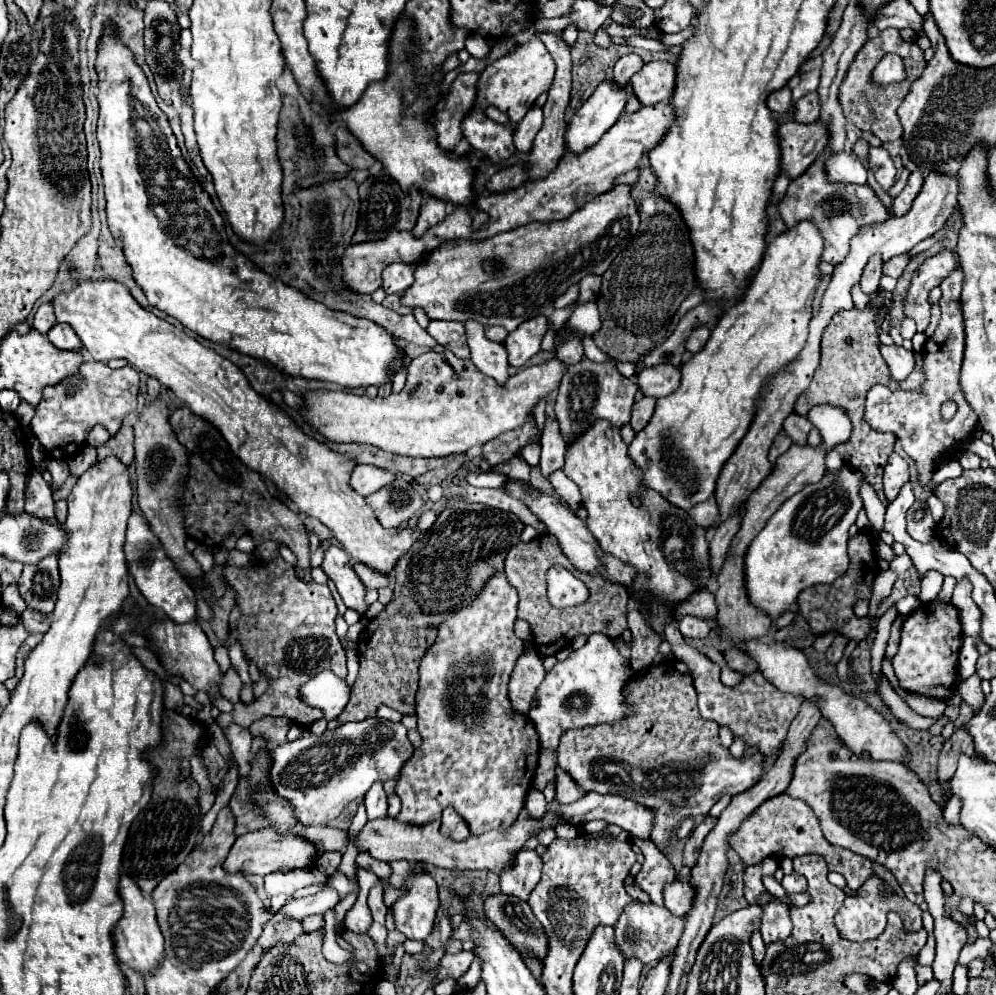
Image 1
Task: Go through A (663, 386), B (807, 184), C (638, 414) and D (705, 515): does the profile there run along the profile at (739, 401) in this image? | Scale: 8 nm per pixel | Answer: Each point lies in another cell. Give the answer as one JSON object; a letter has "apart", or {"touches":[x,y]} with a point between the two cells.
{"A":{"touches":[676,386]},"B":{"touches":[819,230]},"C":{"touches":[649,419]},"D":{"touches":[699,503]}}

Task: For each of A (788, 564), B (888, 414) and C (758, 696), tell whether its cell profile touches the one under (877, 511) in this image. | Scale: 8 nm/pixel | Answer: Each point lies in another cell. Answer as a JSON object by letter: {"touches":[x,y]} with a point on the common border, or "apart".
{"A":{"touches":[861,495]},"B":"apart","C":"apart"}

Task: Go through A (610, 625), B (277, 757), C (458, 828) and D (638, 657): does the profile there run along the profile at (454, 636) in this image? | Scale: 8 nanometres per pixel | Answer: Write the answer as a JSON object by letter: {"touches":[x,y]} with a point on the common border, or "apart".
{"A":{"touches":[516,591]},"B":{"touches":[404,762]},"C":{"touches":[459,814]},"D":"apart"}

